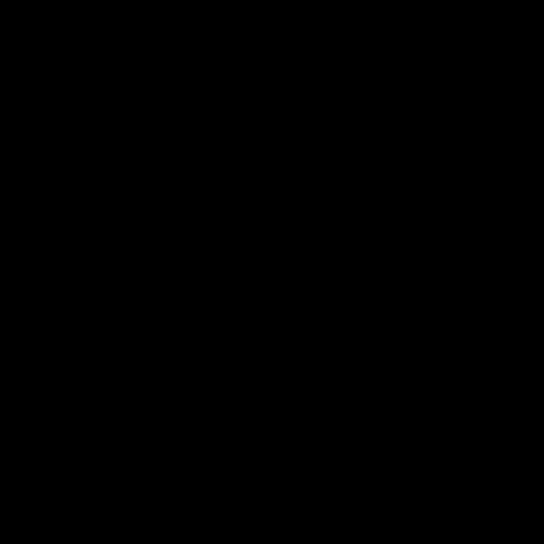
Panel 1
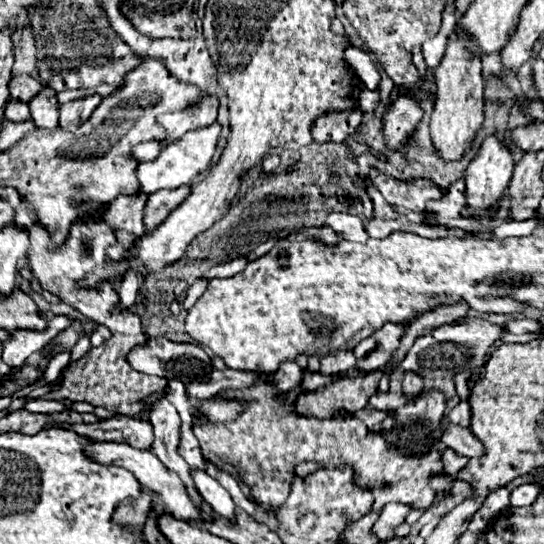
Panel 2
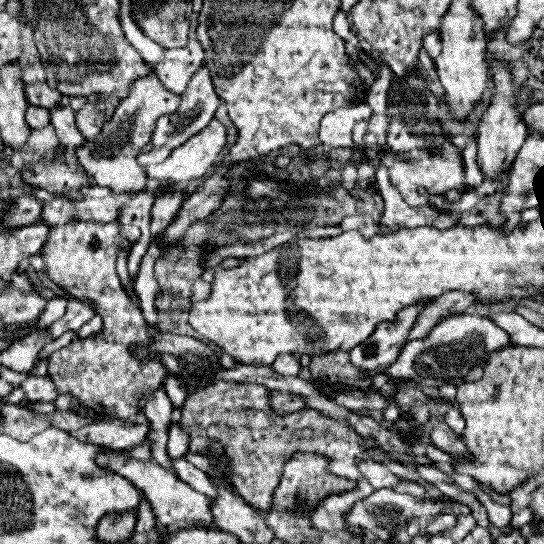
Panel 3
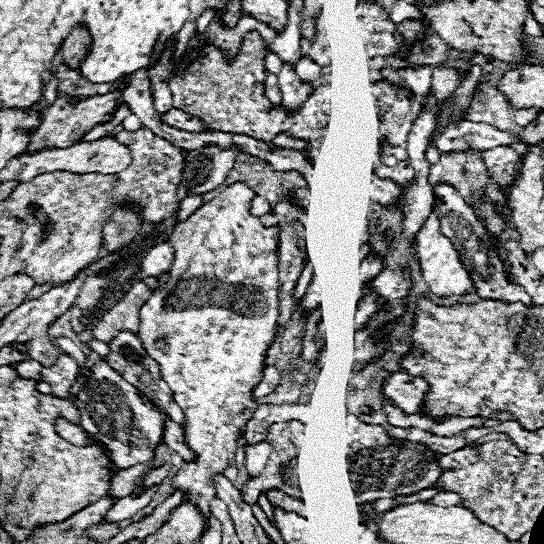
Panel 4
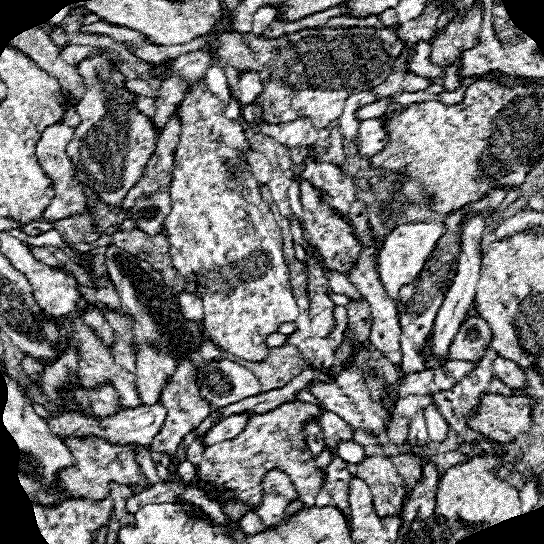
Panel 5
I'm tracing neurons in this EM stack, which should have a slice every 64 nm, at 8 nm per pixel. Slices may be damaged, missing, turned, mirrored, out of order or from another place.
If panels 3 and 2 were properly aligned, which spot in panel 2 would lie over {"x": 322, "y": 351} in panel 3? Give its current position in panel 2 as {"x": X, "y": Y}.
{"x": 330, "y": 345}

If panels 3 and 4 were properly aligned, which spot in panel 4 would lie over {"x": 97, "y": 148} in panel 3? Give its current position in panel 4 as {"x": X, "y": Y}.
{"x": 477, "y": 155}

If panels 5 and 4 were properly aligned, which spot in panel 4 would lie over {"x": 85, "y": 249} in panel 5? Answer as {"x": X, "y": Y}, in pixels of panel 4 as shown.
{"x": 54, "y": 330}

